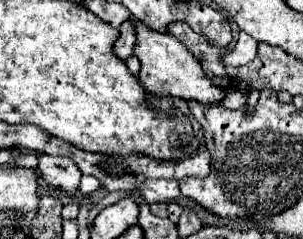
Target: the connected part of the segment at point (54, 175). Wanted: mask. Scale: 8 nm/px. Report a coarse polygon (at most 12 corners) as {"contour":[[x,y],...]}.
{"contour":[[42,155],[42,178],[76,192],[82,172],[66,157]]}

